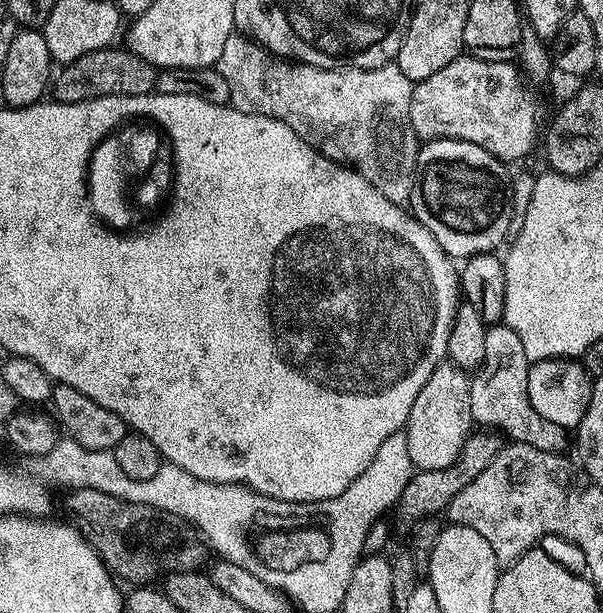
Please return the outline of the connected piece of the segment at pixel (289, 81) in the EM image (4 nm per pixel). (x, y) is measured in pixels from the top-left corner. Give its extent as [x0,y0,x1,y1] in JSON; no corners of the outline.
[217,34,421,206]

